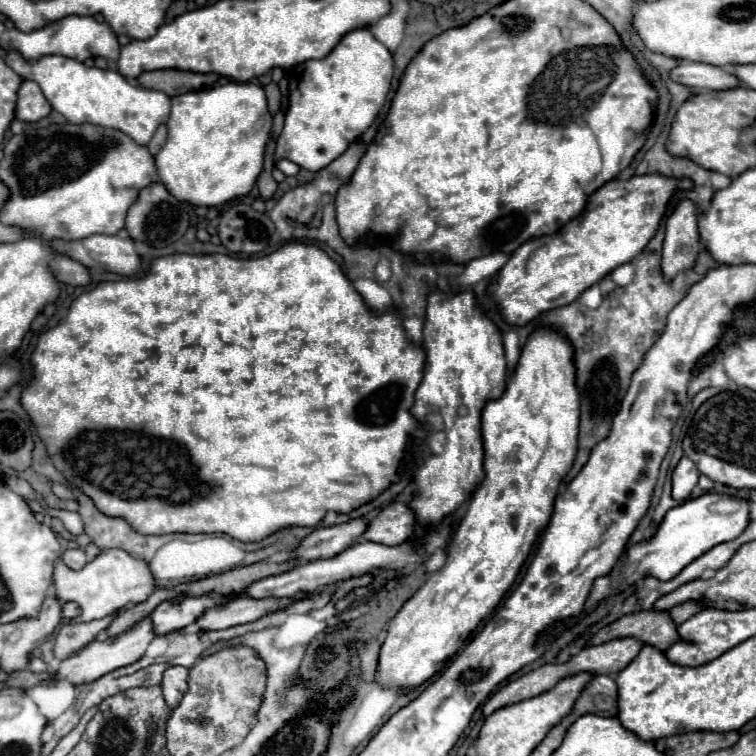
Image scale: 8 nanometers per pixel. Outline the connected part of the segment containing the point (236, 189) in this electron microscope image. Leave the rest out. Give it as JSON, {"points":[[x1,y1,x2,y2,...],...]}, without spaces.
{"points":[[230,81,214,89,176,95,172,97,172,113,166,127,168,139,156,155,156,167,158,177,170,195,194,207,214,207,250,193,262,171,264,147,272,129,272,117,266,107,264,89,260,85]]}

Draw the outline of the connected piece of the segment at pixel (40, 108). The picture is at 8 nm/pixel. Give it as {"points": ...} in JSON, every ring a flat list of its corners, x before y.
{"points":[[22,81,22,87,18,91,18,105,16,105,16,119,34,123,42,117,50,115,52,109,48,109,48,101,42,95,38,83,34,81]]}

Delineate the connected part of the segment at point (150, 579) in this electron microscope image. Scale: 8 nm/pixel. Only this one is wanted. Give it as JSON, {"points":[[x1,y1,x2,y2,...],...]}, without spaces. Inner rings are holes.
{"points":[[122,549,102,551,94,561,90,561,84,569,72,571,62,561,56,563,54,571,54,591,62,603,76,601,80,605,80,615,76,619,64,623,88,623,94,619,102,619,116,611,128,609,132,605,144,603,156,591,156,579,150,565,144,559,128,555]]}

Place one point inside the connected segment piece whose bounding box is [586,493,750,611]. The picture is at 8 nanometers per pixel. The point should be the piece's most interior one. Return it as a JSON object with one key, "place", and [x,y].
{"place":[689,530]}

